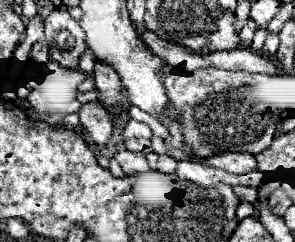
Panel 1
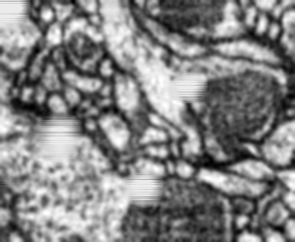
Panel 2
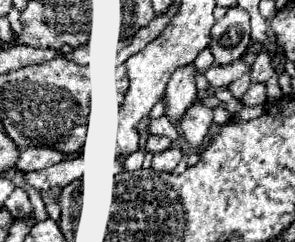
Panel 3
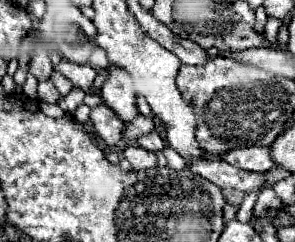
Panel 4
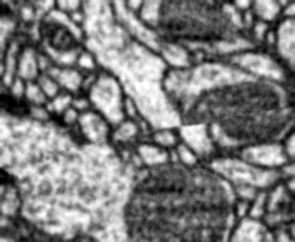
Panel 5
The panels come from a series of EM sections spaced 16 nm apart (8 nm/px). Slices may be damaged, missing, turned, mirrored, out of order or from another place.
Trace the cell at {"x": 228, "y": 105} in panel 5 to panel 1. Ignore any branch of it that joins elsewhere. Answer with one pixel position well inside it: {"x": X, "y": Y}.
{"x": 222, "y": 111}

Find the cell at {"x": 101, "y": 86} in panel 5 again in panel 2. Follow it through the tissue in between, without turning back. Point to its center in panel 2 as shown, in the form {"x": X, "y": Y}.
{"x": 128, "y": 100}

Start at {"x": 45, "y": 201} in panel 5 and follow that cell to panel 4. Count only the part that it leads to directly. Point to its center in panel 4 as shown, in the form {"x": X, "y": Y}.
{"x": 60, "y": 188}

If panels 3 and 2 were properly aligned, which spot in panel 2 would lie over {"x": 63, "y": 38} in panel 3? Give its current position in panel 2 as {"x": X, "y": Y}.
{"x": 207, "y": 31}

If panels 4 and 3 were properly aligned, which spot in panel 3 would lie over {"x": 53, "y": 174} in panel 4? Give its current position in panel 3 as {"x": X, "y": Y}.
{"x": 250, "y": 175}

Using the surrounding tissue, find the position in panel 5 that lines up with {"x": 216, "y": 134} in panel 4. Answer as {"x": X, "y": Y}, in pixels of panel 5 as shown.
{"x": 229, "y": 130}

